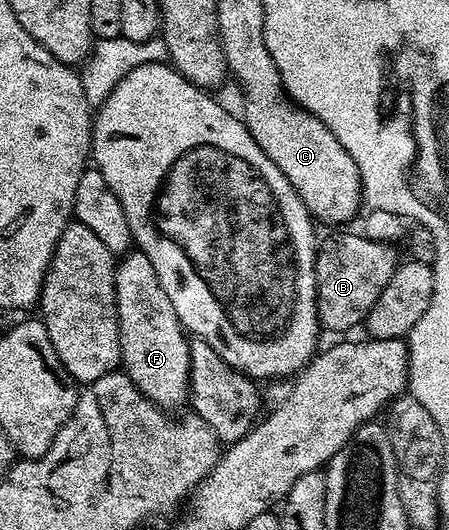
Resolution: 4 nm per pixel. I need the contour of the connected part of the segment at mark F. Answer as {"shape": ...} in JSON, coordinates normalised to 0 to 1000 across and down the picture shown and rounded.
{"shape":[[[290,472],[258,492],[256,555],[261,557],[261,606],[269,632],[267,692],[281,709],[292,713],[298,728],[321,743],[334,758],[354,770],[388,774],[414,768],[421,751],[421,643],[399,600],[390,592],[390,577],[381,577],[381,562],[363,549],[354,532],[354,517],[345,517],[345,502],[336,502],[336,487],[312,472]]]}

